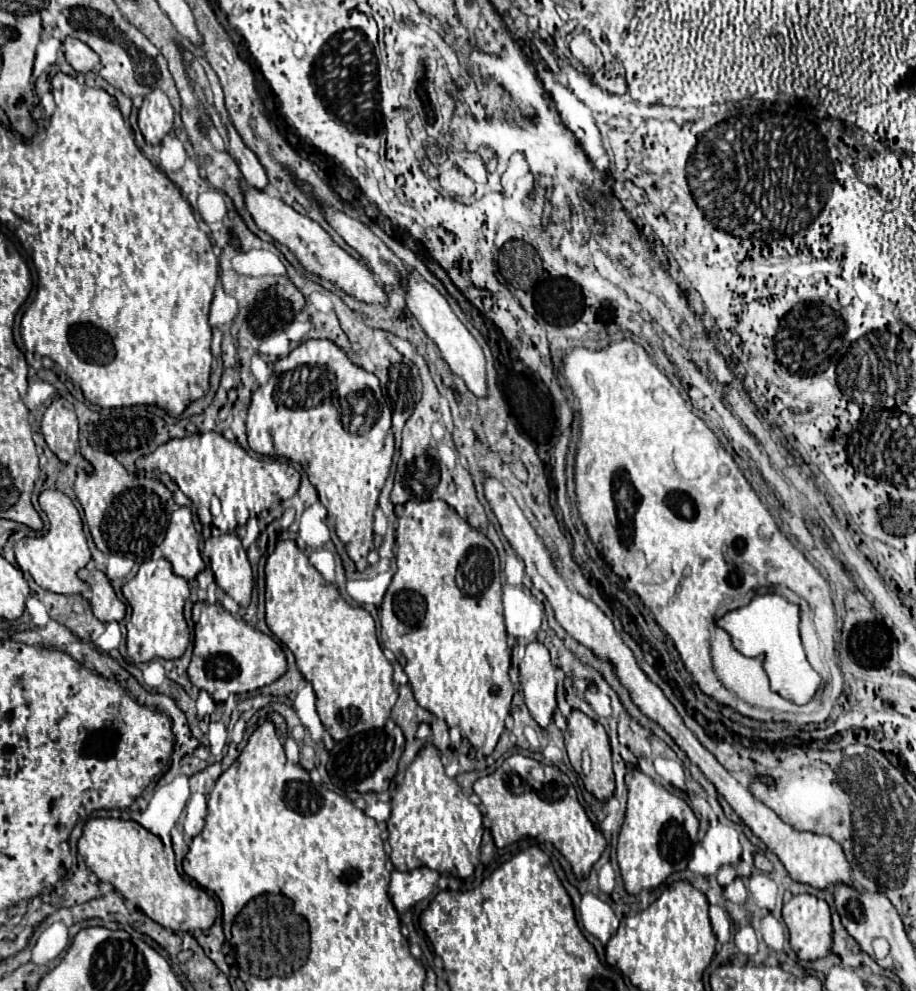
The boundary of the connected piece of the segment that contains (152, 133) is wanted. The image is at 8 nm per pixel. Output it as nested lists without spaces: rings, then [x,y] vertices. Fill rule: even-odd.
[[[153,88],[139,108],[139,130],[147,144],[159,144],[171,128],[173,108],[169,104],[169,98],[159,88]]]

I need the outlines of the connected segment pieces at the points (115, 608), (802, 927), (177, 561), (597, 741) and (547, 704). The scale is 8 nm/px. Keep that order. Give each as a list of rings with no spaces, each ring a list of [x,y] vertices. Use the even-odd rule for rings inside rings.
[[[93,570],[89,574],[89,586],[93,590],[91,598],[91,610],[97,620],[101,622],[113,622],[113,620],[123,620],[125,616],[125,604],[117,598],[111,582],[107,576],[99,570]]]
[[[797,894],[783,906],[783,920],[789,928],[791,934],[791,948],[795,954],[805,960],[813,962],[819,958],[825,958],[831,954],[831,944],[833,944],[833,928],[831,928],[831,912],[825,900],[811,896],[811,894]]]
[[[177,508],[173,512],[165,540],[159,548],[171,562],[173,572],[185,580],[195,578],[205,568],[199,554],[199,536],[193,528],[189,508]]]
[[[573,710],[571,716],[567,718],[567,730],[565,730],[565,746],[567,746],[567,754],[569,754],[569,760],[573,764],[573,768],[579,772],[579,776],[583,778],[583,784],[585,788],[597,798],[597,800],[607,800],[613,796],[615,792],[615,778],[613,778],[613,770],[611,770],[611,748],[609,748],[609,738],[607,738],[607,732],[605,728],[595,722],[593,718],[585,716],[583,712],[579,710]],[[587,750],[589,752],[589,758],[591,758],[591,770],[587,776],[583,776],[583,770],[581,770],[581,752]]]
[[[539,642],[527,644],[525,658],[519,664],[519,674],[525,704],[533,720],[541,728],[547,728],[557,706],[555,666],[549,660],[549,650]]]

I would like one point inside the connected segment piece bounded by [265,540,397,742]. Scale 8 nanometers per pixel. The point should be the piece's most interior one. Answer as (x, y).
(335, 646)

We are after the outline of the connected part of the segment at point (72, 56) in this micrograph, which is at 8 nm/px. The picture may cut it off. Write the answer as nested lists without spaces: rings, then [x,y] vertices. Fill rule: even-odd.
[[[67,38],[63,42],[63,50],[65,50],[65,58],[67,62],[75,68],[75,72],[79,74],[87,74],[93,72],[93,68],[99,64],[99,56],[81,40],[77,38]]]

